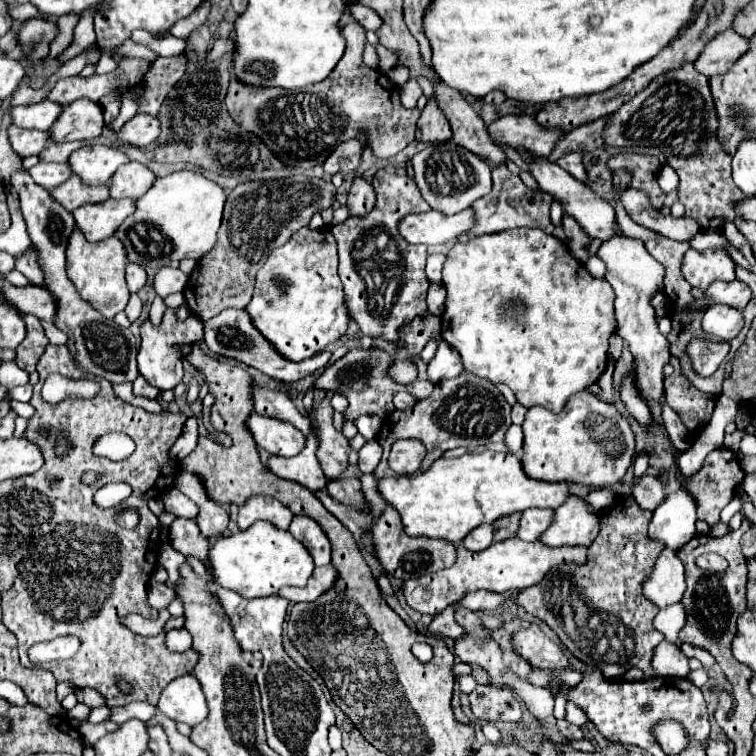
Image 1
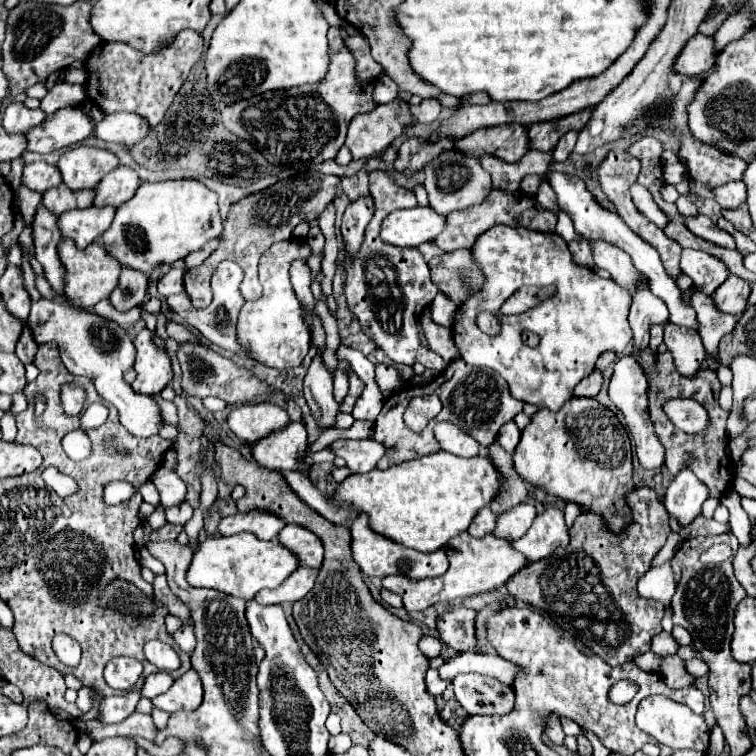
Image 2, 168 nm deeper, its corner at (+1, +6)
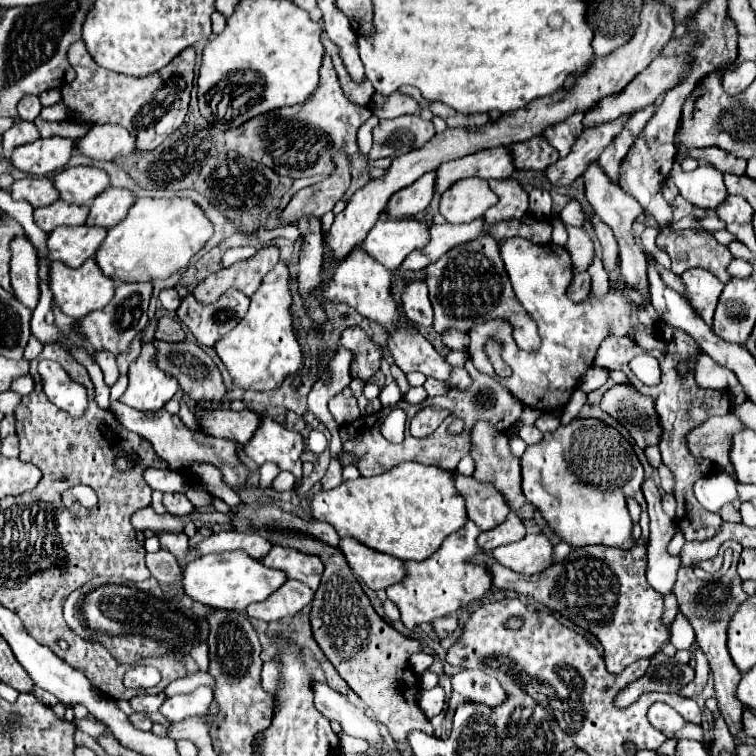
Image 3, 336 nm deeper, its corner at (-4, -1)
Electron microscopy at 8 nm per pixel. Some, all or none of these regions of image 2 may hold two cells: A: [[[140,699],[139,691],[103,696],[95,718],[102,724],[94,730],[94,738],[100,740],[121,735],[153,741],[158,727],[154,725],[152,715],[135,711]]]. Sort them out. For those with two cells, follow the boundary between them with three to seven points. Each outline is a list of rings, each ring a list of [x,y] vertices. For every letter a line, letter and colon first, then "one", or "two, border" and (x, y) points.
A: two, border (135, 711), (132, 711), (120, 721), (102, 724)

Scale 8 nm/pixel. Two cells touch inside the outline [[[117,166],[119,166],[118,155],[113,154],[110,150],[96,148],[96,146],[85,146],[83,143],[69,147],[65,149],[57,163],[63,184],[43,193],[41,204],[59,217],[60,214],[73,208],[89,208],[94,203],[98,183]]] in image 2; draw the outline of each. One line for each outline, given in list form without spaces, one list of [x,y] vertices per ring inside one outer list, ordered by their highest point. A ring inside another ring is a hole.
[[[83,143],[65,149],[57,163],[63,184],[75,191],[96,189],[102,178],[117,166],[118,155]]]
[[[66,184],[50,188],[42,195],[41,204],[60,217],[73,208],[89,208],[94,203],[96,189],[71,190]]]

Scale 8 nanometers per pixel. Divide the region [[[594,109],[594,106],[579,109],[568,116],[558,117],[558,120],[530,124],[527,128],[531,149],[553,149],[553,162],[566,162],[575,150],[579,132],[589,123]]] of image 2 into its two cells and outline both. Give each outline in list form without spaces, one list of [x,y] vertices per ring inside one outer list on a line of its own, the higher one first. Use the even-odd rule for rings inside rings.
[[[595,107],[579,109],[568,116],[558,117],[558,120],[550,120],[530,124],[528,136],[530,138],[531,149],[550,151],[559,142],[562,136],[568,132],[580,132],[589,123],[593,116]]]
[[[571,131],[561,137],[556,146],[553,147],[553,162],[564,163],[569,159],[575,150],[578,136],[578,132]]]

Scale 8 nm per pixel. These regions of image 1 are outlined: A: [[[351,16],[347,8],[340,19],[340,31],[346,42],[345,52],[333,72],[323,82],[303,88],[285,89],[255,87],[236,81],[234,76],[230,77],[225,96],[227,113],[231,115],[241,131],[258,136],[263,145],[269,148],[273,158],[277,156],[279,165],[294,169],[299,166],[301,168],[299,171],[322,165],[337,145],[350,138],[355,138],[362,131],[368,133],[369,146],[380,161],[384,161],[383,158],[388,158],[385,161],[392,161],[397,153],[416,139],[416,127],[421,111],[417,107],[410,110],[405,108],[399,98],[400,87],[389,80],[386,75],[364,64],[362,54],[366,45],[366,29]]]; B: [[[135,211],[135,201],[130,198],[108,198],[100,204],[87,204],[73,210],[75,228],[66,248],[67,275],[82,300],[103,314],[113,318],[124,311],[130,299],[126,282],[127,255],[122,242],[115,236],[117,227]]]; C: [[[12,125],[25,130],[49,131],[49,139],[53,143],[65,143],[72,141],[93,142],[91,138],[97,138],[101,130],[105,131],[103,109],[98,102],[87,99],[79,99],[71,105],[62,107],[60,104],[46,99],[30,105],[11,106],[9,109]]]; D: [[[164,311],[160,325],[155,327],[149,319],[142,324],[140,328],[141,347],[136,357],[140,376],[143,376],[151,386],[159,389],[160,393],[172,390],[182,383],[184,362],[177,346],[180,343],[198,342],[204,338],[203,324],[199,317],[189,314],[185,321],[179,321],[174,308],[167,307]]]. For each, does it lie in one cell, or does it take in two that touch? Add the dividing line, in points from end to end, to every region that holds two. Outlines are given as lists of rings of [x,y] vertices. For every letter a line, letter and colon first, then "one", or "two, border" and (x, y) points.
A: one
B: two, border (75, 228), (89, 241), (99, 241), (108, 235), (114, 235)
C: two, border (62, 107), (55, 119), (49, 130)
D: one

